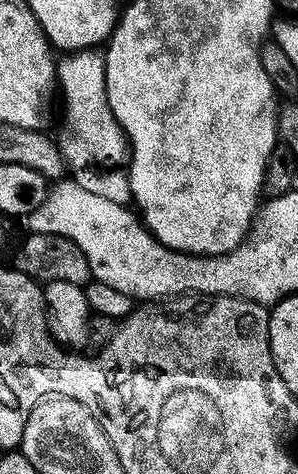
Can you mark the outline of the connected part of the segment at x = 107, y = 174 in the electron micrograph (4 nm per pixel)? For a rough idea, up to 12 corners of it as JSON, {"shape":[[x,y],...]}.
{"shape":[[95,48],[56,67],[72,179],[129,206],[127,137]]}

